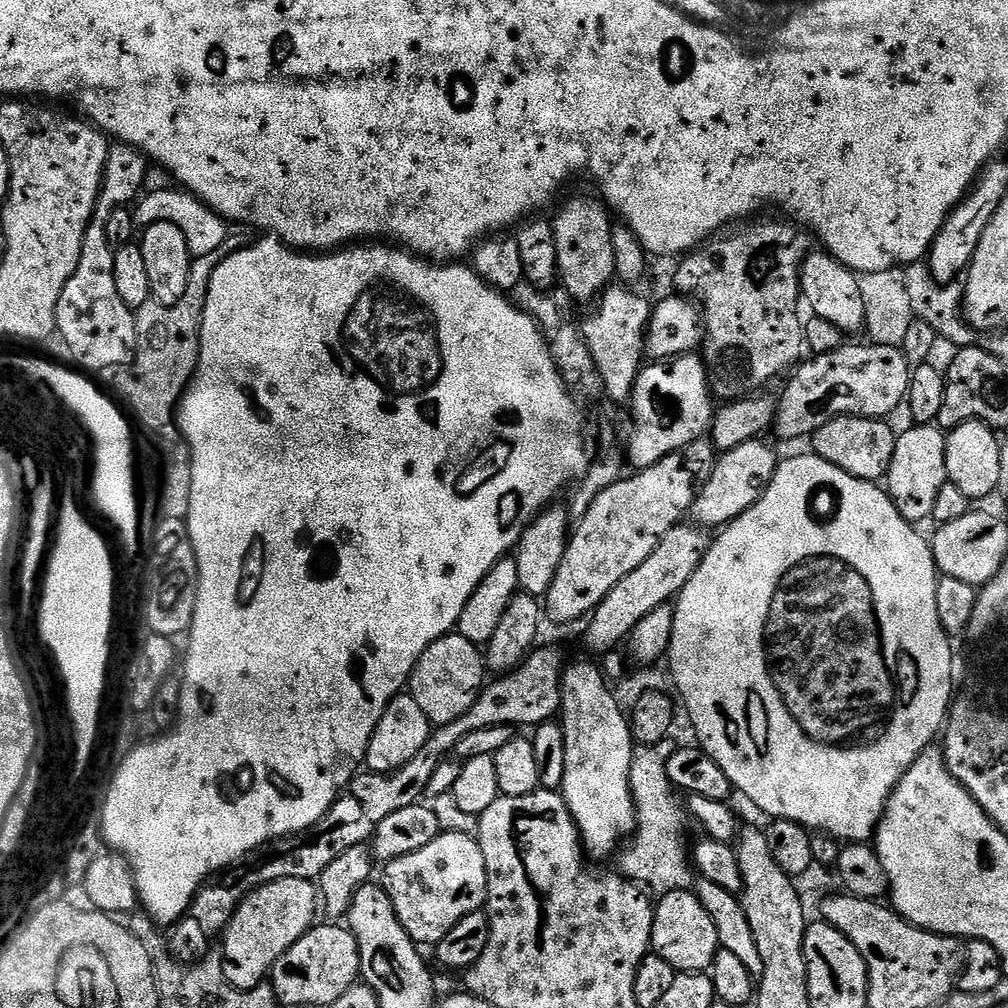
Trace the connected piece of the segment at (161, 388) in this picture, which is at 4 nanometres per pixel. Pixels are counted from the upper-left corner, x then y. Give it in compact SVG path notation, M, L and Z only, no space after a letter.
M244 230L233 231L225 238L225 241L218 247L218 250L193 259L188 281L186 282L186 294L182 294L182 298L178 298L178 302L174 302L174 306L162 306L151 299L147 300L141 308L135 309L136 354L134 357L134 369L136 368L136 372L128 372L132 370L113 371L111 373L111 391L125 399L127 405L131 405L134 410L134 418L137 419L141 429L150 435L162 434L163 430L167 429L172 416L171 410L173 410L174 402L178 402L179 395L187 387L193 372L196 371L196 364L200 360L200 323L204 317L206 294L210 290L210 278L214 274L214 270L218 270L218 266L227 256L248 247L250 237L247 234L249 235Z

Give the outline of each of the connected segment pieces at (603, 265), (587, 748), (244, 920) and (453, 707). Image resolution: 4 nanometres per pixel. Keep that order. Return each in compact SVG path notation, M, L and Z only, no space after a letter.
M593 196L570 197L561 206L556 220L551 221L556 243L556 271L559 283L564 283L569 298L580 304L586 303L587 300L595 301L604 289L613 283L616 275L612 241L614 220L603 199Z
M580 660L577 664L569 663L565 667L563 676L560 677L560 710L558 713L558 722L564 728L564 737L566 738L566 768L564 774L564 783L562 785L562 795L572 820L576 823L576 829L580 832L581 845L589 857L592 856L608 856L620 844L620 839L624 835L631 833L636 822L636 808L632 805L632 791L630 790L630 762L632 761L632 749L634 741L632 738L632 730L630 727L629 717L620 709L618 701L612 697L612 692L607 688L606 677L599 667L596 668L592 664L587 664L586 661Z
M282 878L261 888L255 888L236 907L222 933L224 940L224 976L228 984L245 992L265 983L274 962L298 942L317 923L318 888L313 881L302 878Z
M459 634L439 636L412 667L410 694L433 726L449 724L470 708L485 683L485 657L477 645Z

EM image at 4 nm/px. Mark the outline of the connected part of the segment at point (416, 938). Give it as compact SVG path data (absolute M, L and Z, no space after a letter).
M441 831L440 835L430 842L430 846L422 846L422 850L414 850L414 854L406 854L397 860L389 860L383 865L384 881L382 887L388 893L390 902L398 914L398 922L410 934L410 938L417 946L434 946L466 914L481 911L485 907L488 895L488 871L486 862L482 858L479 843L466 833Z

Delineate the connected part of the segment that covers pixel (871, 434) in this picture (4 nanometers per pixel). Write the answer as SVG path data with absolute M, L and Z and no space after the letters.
M838 416L826 422L810 437L811 451L826 462L846 470L859 480L880 482L885 479L890 458L894 454L897 433L883 419L862 416Z

